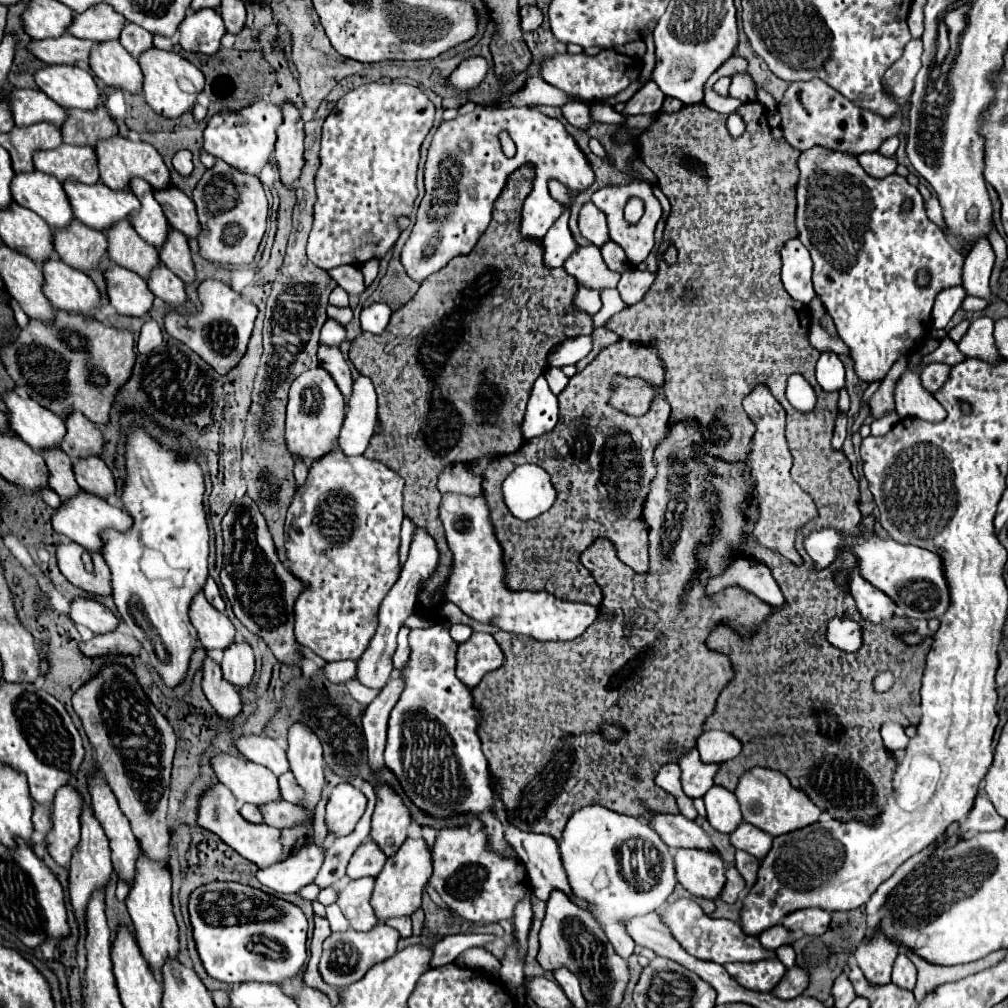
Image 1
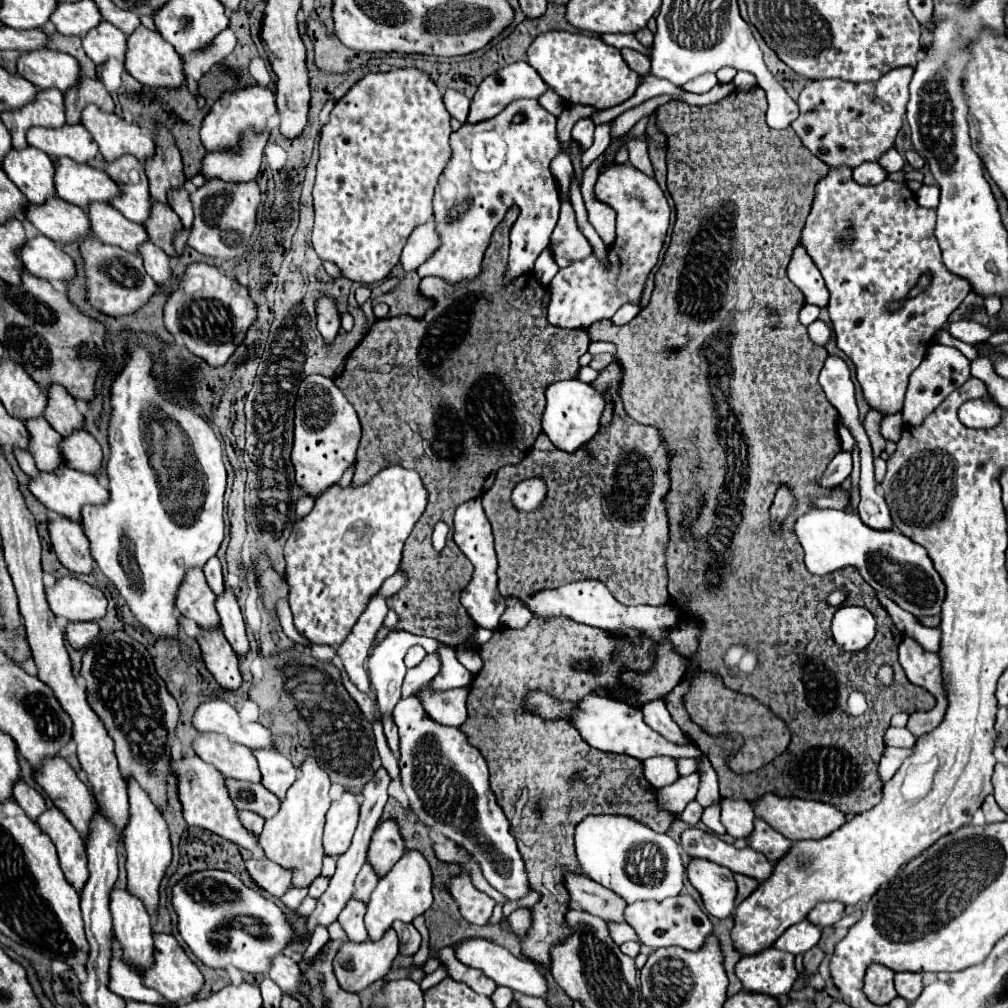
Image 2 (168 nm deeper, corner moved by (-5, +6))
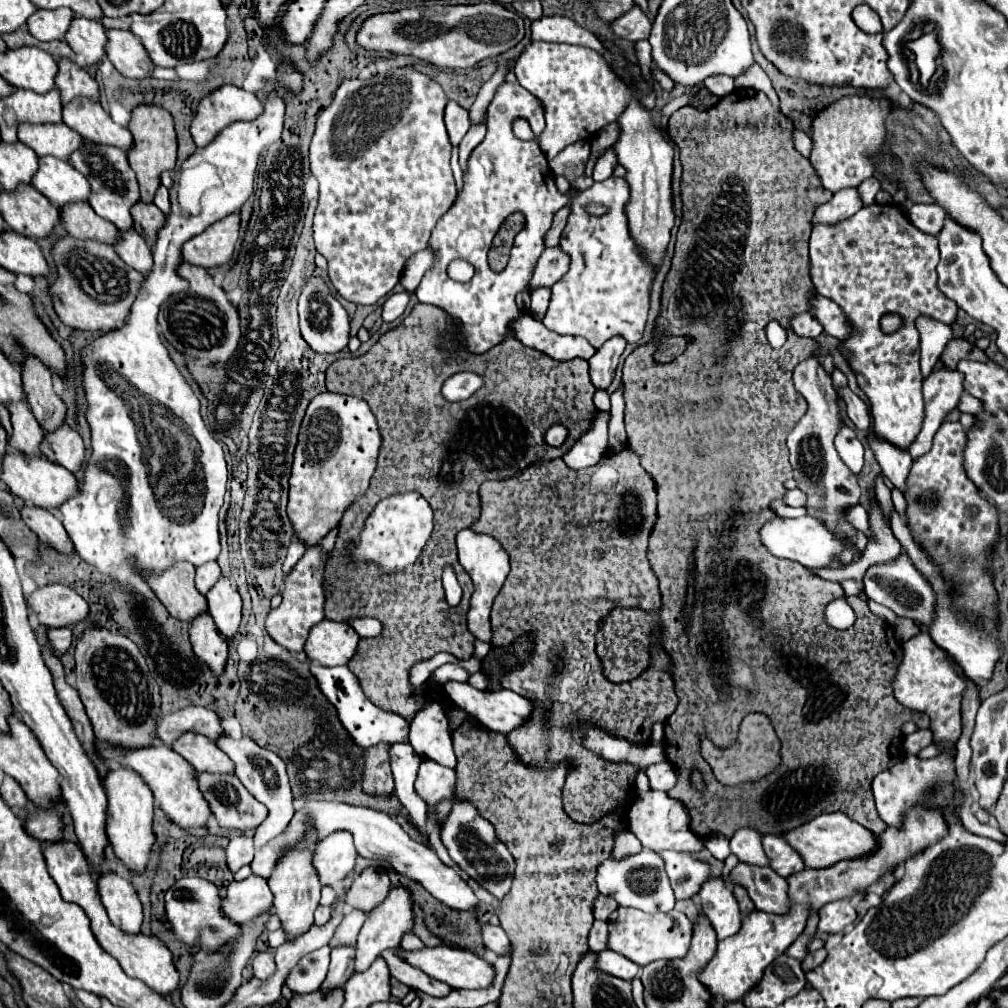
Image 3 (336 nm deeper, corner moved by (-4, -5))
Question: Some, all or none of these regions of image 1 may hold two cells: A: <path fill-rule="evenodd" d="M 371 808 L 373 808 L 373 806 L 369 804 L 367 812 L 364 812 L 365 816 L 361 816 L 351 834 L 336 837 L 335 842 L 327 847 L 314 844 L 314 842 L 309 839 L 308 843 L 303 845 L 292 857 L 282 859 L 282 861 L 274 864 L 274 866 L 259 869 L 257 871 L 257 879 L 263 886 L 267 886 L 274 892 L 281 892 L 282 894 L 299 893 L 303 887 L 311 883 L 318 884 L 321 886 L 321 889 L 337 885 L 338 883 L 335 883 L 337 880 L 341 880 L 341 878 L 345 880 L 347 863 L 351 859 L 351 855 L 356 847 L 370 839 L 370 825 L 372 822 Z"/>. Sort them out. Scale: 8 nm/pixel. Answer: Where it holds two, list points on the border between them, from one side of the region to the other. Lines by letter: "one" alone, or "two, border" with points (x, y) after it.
A: two, border (327, 847), (324, 860), (314, 877), (314, 882)

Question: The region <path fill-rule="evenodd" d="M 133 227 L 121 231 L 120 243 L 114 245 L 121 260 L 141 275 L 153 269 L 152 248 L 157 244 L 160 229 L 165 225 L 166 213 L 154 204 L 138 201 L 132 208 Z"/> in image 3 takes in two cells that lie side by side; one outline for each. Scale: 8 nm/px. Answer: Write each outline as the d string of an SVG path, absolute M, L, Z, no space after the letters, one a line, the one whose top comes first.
M138 201L132 208L133 227L136 233L146 240L149 248L154 248L157 244L160 229L165 225L166 213L154 204L142 203Z
M134 229L121 231L120 243L114 245L121 260L141 275L149 275L153 269L153 252L145 239Z

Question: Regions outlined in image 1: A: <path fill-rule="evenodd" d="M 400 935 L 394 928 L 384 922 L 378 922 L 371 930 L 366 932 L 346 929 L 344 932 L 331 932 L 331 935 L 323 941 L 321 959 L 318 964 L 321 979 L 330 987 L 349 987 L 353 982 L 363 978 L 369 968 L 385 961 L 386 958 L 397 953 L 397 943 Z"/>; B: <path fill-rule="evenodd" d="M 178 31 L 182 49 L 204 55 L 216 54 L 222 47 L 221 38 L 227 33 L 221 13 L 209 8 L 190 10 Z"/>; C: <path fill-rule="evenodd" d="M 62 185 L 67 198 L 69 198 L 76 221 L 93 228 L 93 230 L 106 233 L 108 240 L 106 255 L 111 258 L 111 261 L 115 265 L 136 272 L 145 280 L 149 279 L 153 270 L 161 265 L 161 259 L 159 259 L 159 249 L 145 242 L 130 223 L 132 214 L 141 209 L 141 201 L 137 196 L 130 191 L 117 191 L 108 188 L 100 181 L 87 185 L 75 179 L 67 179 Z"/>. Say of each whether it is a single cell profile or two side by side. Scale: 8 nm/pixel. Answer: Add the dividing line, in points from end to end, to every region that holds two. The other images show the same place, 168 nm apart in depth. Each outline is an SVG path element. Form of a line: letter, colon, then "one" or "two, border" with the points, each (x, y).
A: one
B: one
C: two, border (129, 221), (118, 221), (106, 233)

